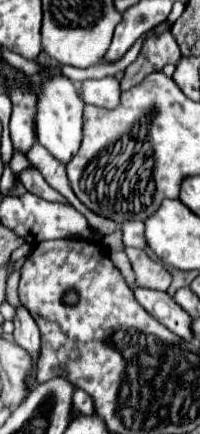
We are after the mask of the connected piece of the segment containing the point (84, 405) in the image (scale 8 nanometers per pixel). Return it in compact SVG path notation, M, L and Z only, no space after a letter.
M75 391L73 395L73 407L81 413L81 415L95 415L95 409L93 409L93 399L85 393L85 391Z

